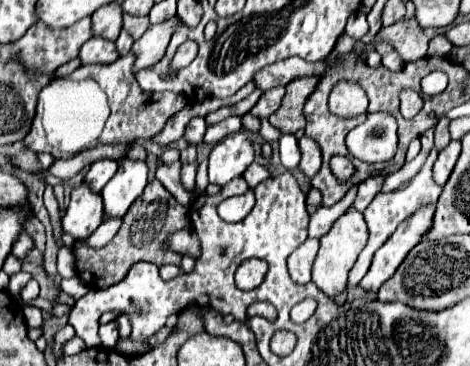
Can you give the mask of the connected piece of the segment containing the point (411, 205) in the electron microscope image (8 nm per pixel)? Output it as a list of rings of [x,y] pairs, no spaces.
[[[432,148],[432,152],[430,152],[426,164],[422,166],[422,170],[420,170],[406,186],[400,186],[400,188],[394,190],[394,192],[378,194],[378,196],[370,202],[370,206],[364,210],[364,220],[366,220],[366,224],[368,224],[370,238],[368,238],[366,248],[360,252],[356,264],[352,266],[350,274],[348,274],[348,284],[346,284],[348,288],[354,288],[354,286],[362,280],[362,276],[364,276],[364,274],[368,272],[368,268],[370,268],[370,262],[372,262],[374,252],[394,234],[394,230],[398,228],[398,224],[402,224],[404,220],[408,220],[410,216],[414,216],[414,214],[418,212],[418,208],[424,208],[424,206],[428,206],[428,204],[436,204],[436,202],[438,202],[438,198],[440,198],[440,194],[442,194],[442,188],[432,182],[432,164],[434,164],[436,156],[438,156],[438,150]]]

